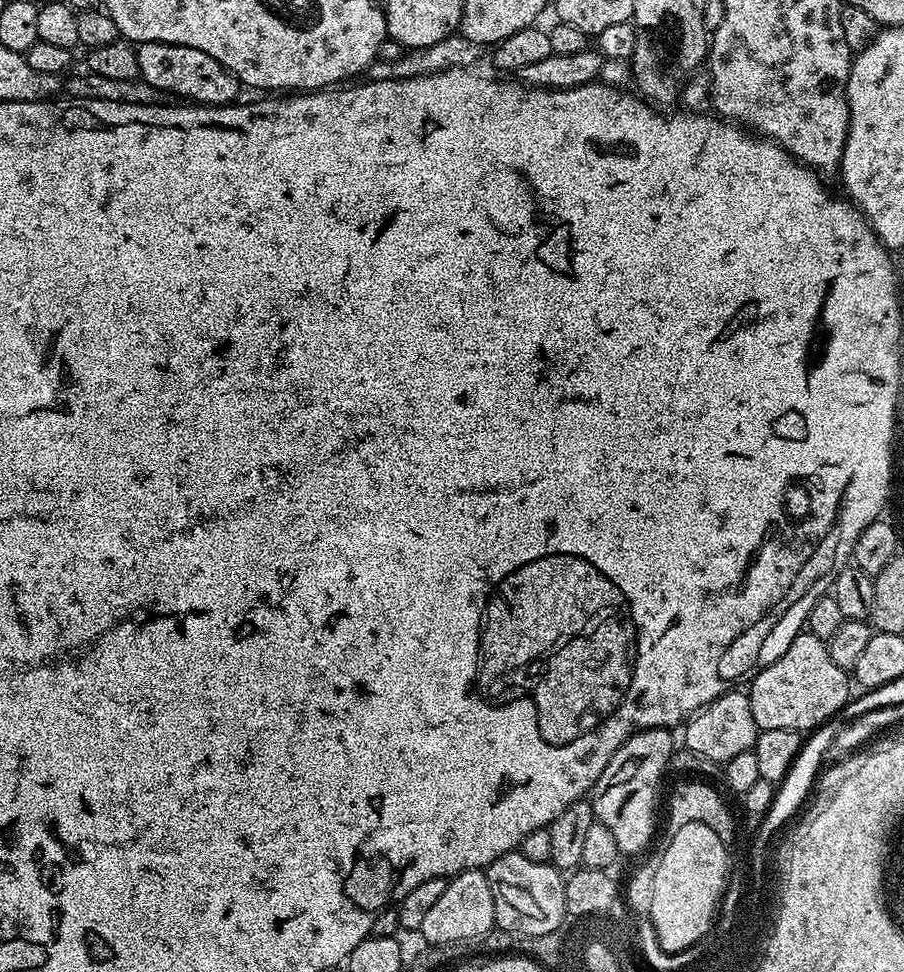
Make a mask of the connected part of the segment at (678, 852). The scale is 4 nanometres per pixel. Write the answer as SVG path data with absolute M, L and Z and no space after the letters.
M690 822L677 828L672 848L668 849L659 873L650 876L655 897L655 930L664 951L686 952L703 938L701 932L708 926L712 906L726 892L724 879L728 876L728 852L724 848L727 848L726 841L718 838L718 834L702 822Z

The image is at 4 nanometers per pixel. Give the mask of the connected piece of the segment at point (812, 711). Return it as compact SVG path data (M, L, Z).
M807 630L797 631L796 636L791 640L791 642L786 646L786 650L776 659L774 662L770 662L769 664L763 665L751 677L752 680L752 688L749 687L747 689L748 697L750 698L750 710L754 710L754 722L756 723L757 729L760 730L794 730L795 732L799 732L801 734L807 733L809 730L816 730L821 727L820 724L823 720L828 720L832 715L839 713L841 709L843 709L844 705L848 703L850 699L850 691L848 692L848 680L850 684L850 676L845 669L840 668L834 663L834 658L830 658L830 650L828 649L828 645L826 641L822 638L818 638L813 632Z

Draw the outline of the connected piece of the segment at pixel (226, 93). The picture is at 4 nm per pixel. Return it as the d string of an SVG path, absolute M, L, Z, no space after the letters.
M146 42L136 44L136 57L138 58L139 79L150 82L152 88L162 90L165 94L183 98L196 106L219 106L231 104L242 91L242 85L231 72L210 54L202 54L202 50L194 50L194 46L181 44L167 44L166 42Z

